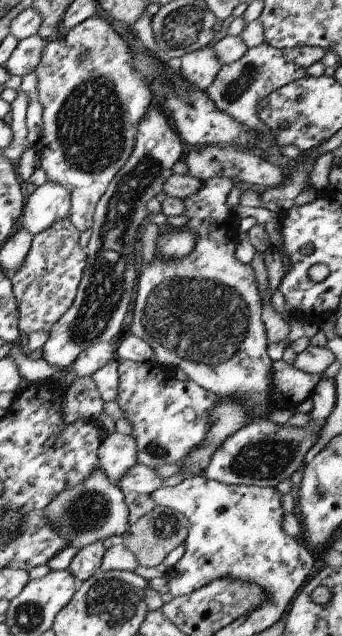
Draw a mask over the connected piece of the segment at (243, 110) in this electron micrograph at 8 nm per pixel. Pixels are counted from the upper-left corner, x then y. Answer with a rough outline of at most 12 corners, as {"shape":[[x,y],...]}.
{"shape":[[261,42],[222,65],[204,91],[250,132],[258,103],[306,75],[318,47]]}

